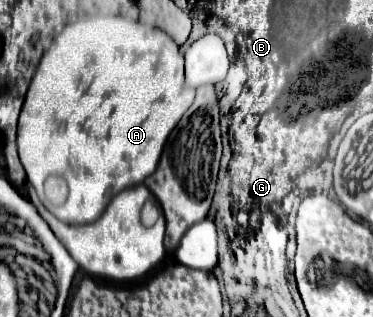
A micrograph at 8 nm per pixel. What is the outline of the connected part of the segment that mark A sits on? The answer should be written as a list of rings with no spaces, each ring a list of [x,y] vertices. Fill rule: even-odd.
[[[88,17],[76,23],[70,23],[64,27],[64,31],[52,41],[52,45],[44,51],[40,65],[32,77],[32,83],[28,87],[28,93],[24,97],[24,107],[20,111],[20,119],[18,119],[18,155],[20,161],[26,169],[26,179],[34,185],[36,193],[40,195],[40,201],[44,203],[44,207],[56,215],[60,221],[68,223],[68,225],[80,225],[80,223],[92,223],[96,221],[102,211],[106,209],[106,205],[110,203],[110,199],[120,193],[122,189],[140,185],[150,173],[154,173],[162,147],[170,135],[170,131],[178,125],[180,117],[184,115],[184,111],[192,105],[194,101],[194,91],[184,89],[184,57],[178,51],[178,45],[166,37],[166,33],[162,33],[162,29],[156,29],[152,25],[144,25],[144,23],[136,23],[136,21],[128,21],[122,17]],[[48,177],[60,177],[64,181],[62,187],[66,187],[66,199],[62,205],[54,205],[46,199],[44,193],[46,191],[46,181]]]

